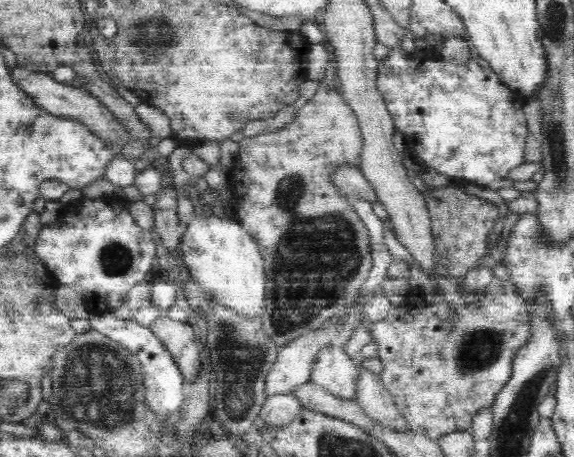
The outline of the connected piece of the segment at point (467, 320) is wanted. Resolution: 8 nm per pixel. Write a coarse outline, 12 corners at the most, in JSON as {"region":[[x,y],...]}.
{"region":[[494,275],[468,307],[420,295],[371,336],[411,431],[469,430],[534,334]]}

